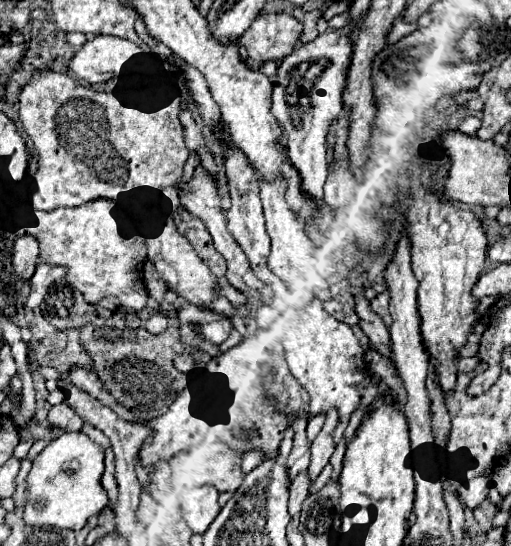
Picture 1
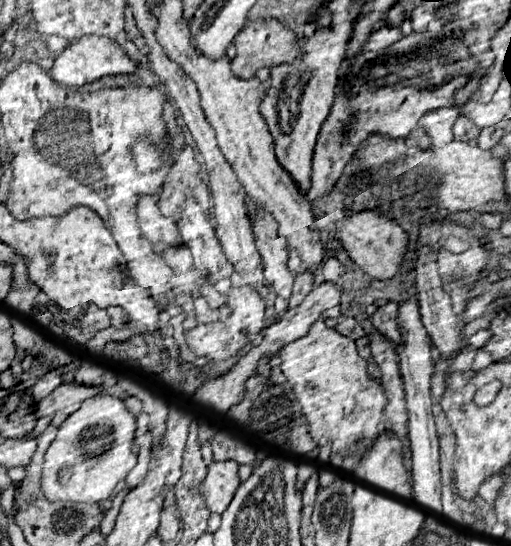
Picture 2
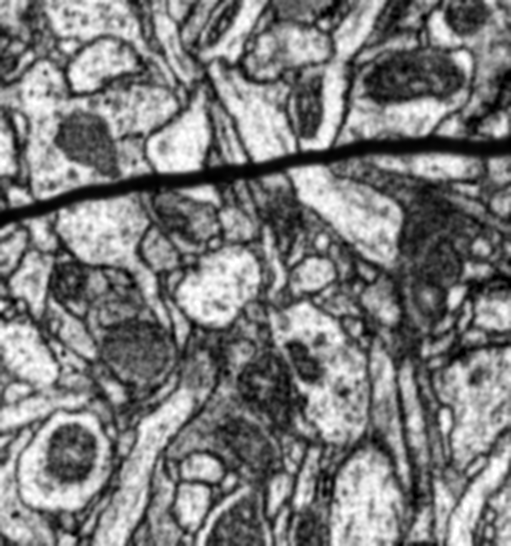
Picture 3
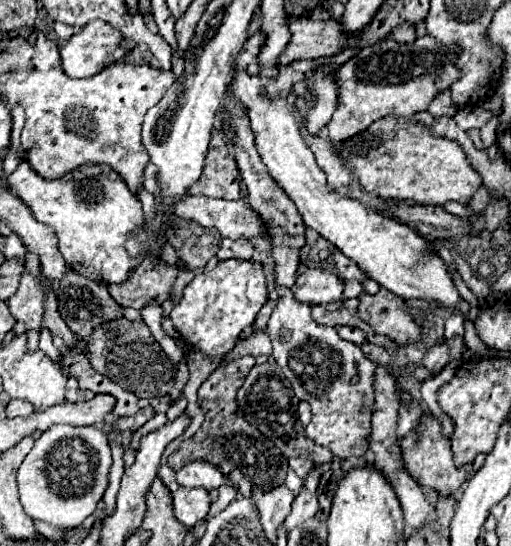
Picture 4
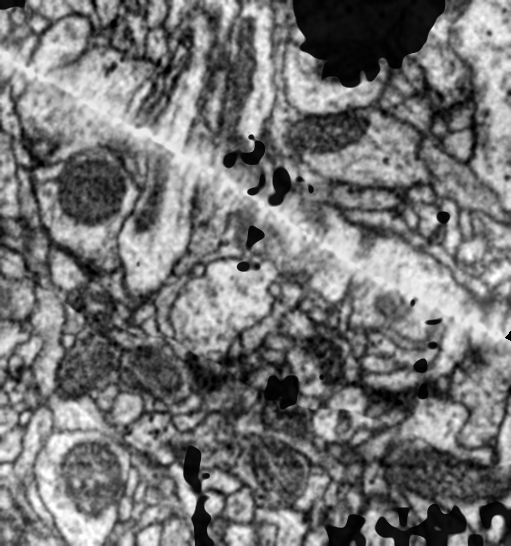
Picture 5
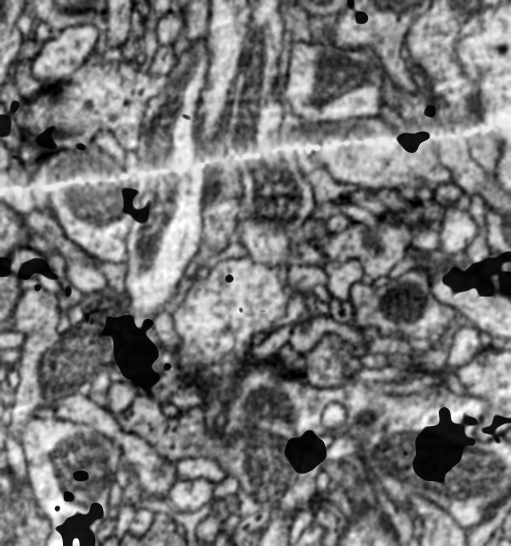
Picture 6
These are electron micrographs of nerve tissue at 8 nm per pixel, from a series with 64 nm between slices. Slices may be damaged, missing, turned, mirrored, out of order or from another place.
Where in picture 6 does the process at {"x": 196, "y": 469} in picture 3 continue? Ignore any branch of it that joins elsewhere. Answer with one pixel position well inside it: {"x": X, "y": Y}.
{"x": 190, "y": 469}

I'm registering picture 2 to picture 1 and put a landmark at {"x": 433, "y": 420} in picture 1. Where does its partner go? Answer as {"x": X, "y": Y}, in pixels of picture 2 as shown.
{"x": 436, "y": 437}

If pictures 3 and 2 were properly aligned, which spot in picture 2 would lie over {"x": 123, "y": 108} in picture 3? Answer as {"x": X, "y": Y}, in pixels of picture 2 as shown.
{"x": 103, "y": 105}

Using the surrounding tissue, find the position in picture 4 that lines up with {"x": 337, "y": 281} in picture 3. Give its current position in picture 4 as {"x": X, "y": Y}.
{"x": 339, "y": 296}

